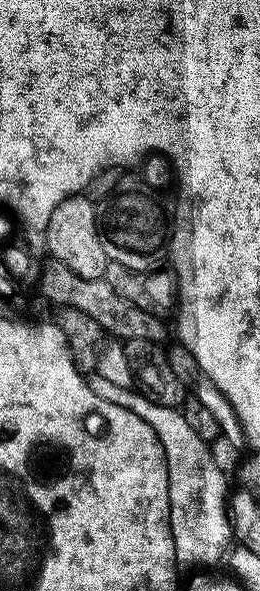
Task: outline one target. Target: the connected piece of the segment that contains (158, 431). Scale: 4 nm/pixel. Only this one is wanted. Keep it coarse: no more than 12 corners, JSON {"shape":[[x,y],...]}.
{"shape":[[89,390],[153,430],[167,465],[176,561],[215,564],[233,533],[227,480],[179,408]]}

